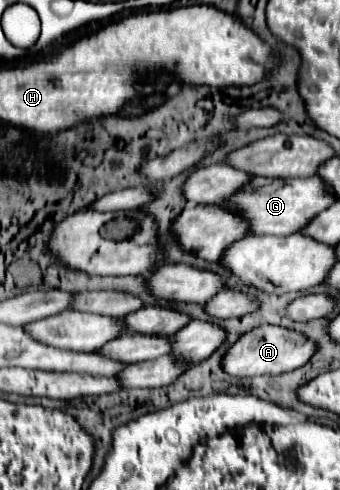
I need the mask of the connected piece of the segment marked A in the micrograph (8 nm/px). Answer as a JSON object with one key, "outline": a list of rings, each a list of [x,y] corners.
{"outline":[[[260,326],[248,334],[244,334],[226,354],[222,360],[222,366],[228,374],[238,376],[238,378],[252,378],[252,376],[262,376],[262,374],[282,374],[296,370],[304,366],[314,352],[318,350],[318,344],[304,334],[280,326]]]}

